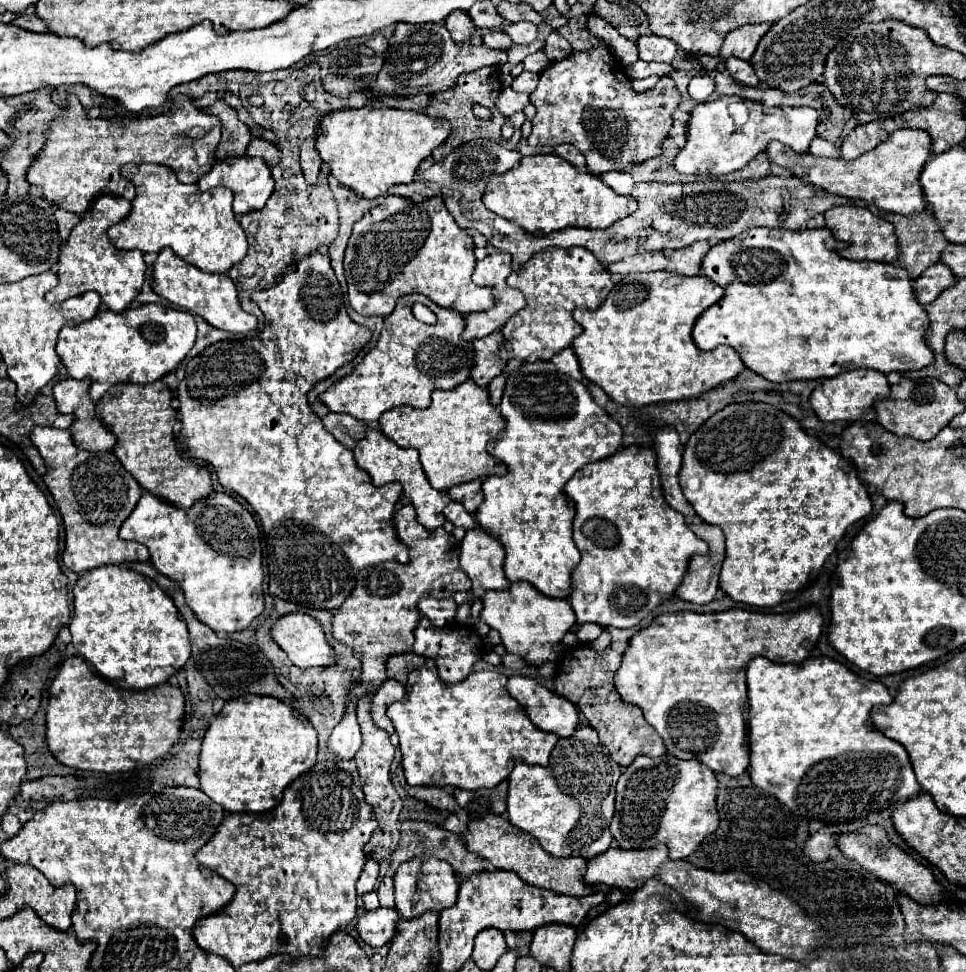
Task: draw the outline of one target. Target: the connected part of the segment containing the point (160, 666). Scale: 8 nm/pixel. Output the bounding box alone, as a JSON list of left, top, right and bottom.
[69,565,191,691]

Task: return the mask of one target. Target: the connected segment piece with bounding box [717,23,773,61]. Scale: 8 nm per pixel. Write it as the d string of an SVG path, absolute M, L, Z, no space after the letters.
M759 23L759 25L747 25L747 27L739 27L739 29L731 31L727 35L717 59L727 59L727 57L735 55L739 59L749 61L757 49L759 41L763 39L763 35L769 31L771 25L773 23Z

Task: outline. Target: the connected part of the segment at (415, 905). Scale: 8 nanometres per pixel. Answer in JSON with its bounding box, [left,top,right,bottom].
[395,857,459,919]

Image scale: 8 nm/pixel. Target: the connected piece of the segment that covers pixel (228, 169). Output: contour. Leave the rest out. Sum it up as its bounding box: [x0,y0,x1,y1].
[199,157,273,215]

